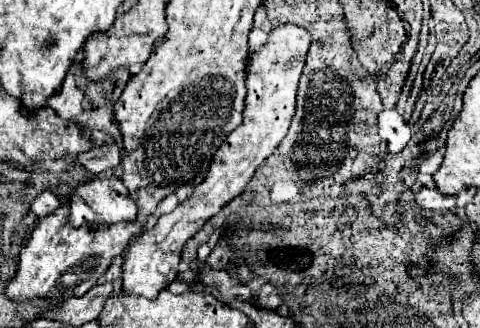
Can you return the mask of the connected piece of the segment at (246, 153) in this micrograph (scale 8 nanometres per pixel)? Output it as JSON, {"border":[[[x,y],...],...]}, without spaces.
{"border":[[[294,24],[278,26],[268,36],[268,44],[256,52],[248,64],[248,94],[244,106],[242,124],[222,142],[212,158],[212,166],[202,184],[194,188],[194,194],[176,206],[170,214],[162,214],[154,228],[144,230],[140,238],[128,248],[122,264],[122,290],[124,294],[136,294],[156,298],[180,272],[180,254],[184,244],[206,224],[208,218],[216,216],[224,204],[236,198],[256,168],[278,148],[286,136],[292,114],[296,114],[296,90],[310,36],[304,28]]]}

